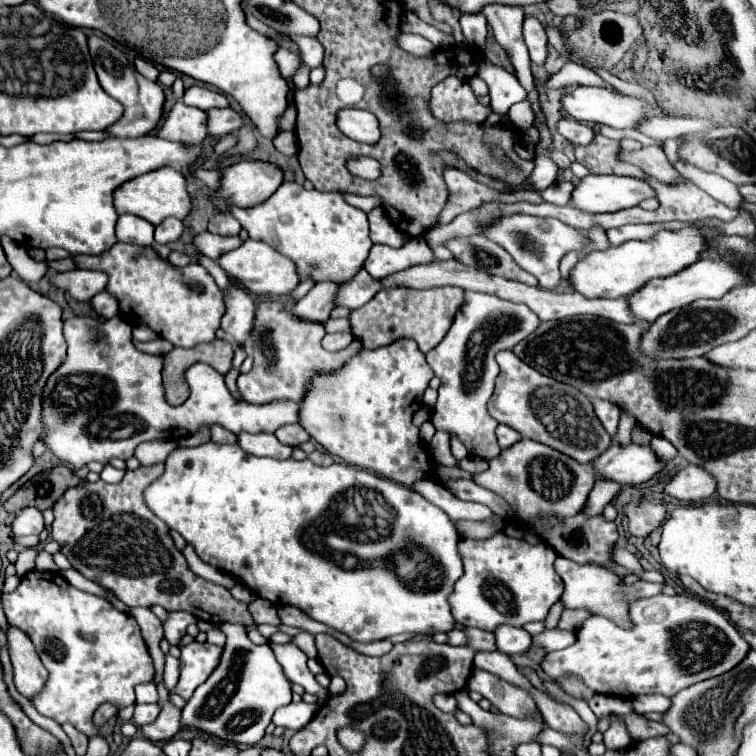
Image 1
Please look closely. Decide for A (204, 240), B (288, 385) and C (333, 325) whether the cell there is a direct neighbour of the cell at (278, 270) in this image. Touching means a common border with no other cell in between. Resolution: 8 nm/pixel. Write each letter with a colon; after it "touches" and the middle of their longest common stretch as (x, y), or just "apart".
A: touches (229, 250)
B: touches (269, 296)
C: apart

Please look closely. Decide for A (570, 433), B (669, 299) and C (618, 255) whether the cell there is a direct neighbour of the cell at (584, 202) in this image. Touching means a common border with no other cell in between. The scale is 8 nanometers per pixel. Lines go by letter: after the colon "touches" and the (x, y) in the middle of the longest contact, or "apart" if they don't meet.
A: apart
B: apart
C: apart

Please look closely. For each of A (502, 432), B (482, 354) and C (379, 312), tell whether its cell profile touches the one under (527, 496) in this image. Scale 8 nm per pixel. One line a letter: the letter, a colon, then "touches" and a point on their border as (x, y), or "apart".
A: touches (513, 444)
B: touches (495, 456)
C: apart

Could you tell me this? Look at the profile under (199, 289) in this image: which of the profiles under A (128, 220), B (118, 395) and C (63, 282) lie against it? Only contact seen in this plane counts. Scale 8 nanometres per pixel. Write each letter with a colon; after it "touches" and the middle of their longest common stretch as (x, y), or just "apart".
A: touches (134, 243)
B: touches (125, 320)
C: touches (97, 270)

